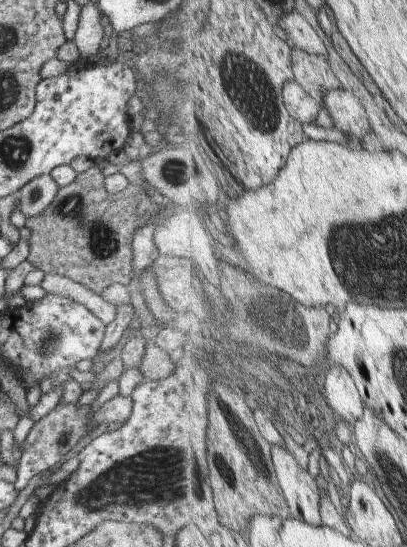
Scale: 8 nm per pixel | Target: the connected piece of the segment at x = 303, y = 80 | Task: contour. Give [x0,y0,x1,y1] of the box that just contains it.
[291,47,341,105]

